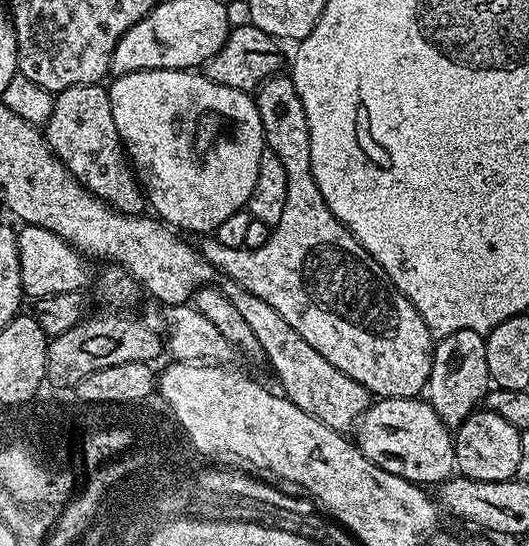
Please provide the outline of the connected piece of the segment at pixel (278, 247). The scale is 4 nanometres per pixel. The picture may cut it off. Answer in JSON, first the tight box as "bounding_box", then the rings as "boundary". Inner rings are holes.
{"bounding_box":[199,76,435,398],"boundary":[[[292,76],[268,77],[255,90],[259,119],[263,123],[266,146],[279,155],[283,171],[287,171],[287,204],[283,207],[283,219],[272,226],[267,243],[254,249],[232,249],[219,243],[216,236],[209,235],[200,242],[199,248],[214,270],[230,273],[232,280],[242,285],[251,295],[259,295],[263,303],[271,303],[327,363],[339,367],[343,375],[355,379],[374,398],[415,397],[426,392],[433,362],[435,338],[427,323],[415,311],[407,298],[389,282],[389,276],[379,267],[374,257],[357,242],[351,231],[327,207],[323,195],[311,171],[311,139],[307,127],[307,115],[295,91]]]}

